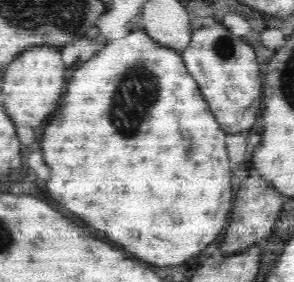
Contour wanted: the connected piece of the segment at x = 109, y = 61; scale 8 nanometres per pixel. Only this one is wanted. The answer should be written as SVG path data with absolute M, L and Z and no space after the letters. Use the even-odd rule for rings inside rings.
M143 30L126 32L125 36L117 38L107 42L107 46L99 54L95 54L85 66L81 66L79 70L73 72L69 84L66 84L67 94L61 98L61 104L58 104L59 110L55 112L49 126L45 128L45 136L41 140L41 150L45 154L45 162L53 170L51 178L47 182L47 188L49 188L49 194L59 204L63 204L73 214L81 216L81 220L87 226L105 232L105 236L111 242L117 242L119 246L123 246L125 252L137 256L139 260L155 264L155 266L177 266L177 264L183 264L185 260L197 256L199 252L203 252L219 236L219 232L223 230L223 224L227 224L227 216L231 212L231 202L233 202L231 172L229 172L229 160L227 160L229 156L225 152L227 134L223 130L219 130L215 116L209 112L209 108L203 100L204 96L201 96L201 92L195 84L196 80L187 74L183 60L181 60L182 53L159 46Z

